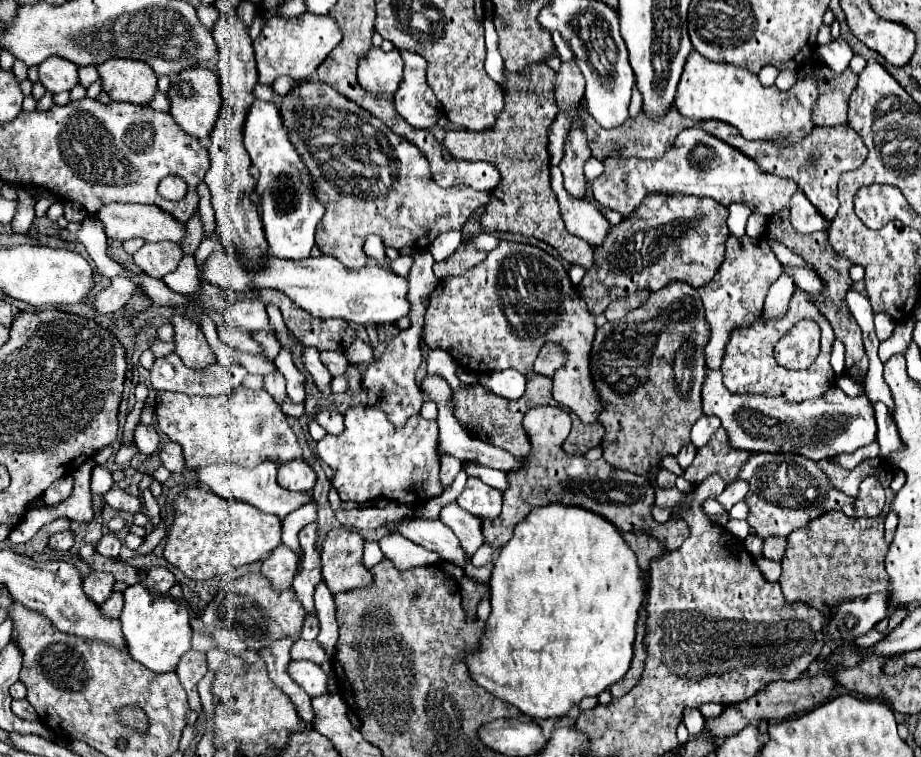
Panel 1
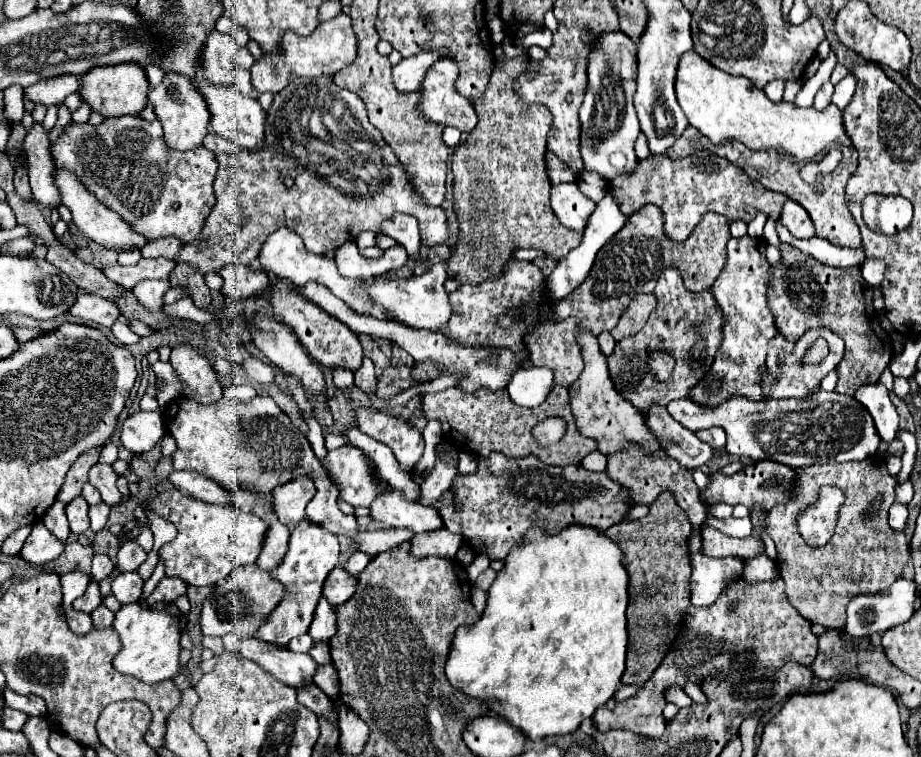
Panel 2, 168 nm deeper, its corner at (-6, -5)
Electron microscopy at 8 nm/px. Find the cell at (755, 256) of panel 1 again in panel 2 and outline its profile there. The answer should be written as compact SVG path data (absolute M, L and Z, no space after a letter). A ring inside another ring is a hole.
M748 235L728 241L726 265L712 285L712 295L724 315L722 345L714 357L708 375L692 389L690 399L700 405L718 405L730 395L744 395L748 399L762 399L760 385L756 383L756 371L764 367L766 345L774 337L774 317L768 307L768 289L772 279L772 267L766 261L766 241L752 239Z

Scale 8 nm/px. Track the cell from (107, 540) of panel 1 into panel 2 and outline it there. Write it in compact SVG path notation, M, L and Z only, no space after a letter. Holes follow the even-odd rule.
M106 553L94 555L92 561L92 581L102 581L114 571L114 561Z

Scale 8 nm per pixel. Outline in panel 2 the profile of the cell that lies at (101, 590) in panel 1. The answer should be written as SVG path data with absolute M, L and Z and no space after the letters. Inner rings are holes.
M92 581L86 589L86 593L82 597L78 597L72 607L76 611L84 611L84 613L92 613L98 605L102 603L102 593L100 593L100 585L96 581Z

